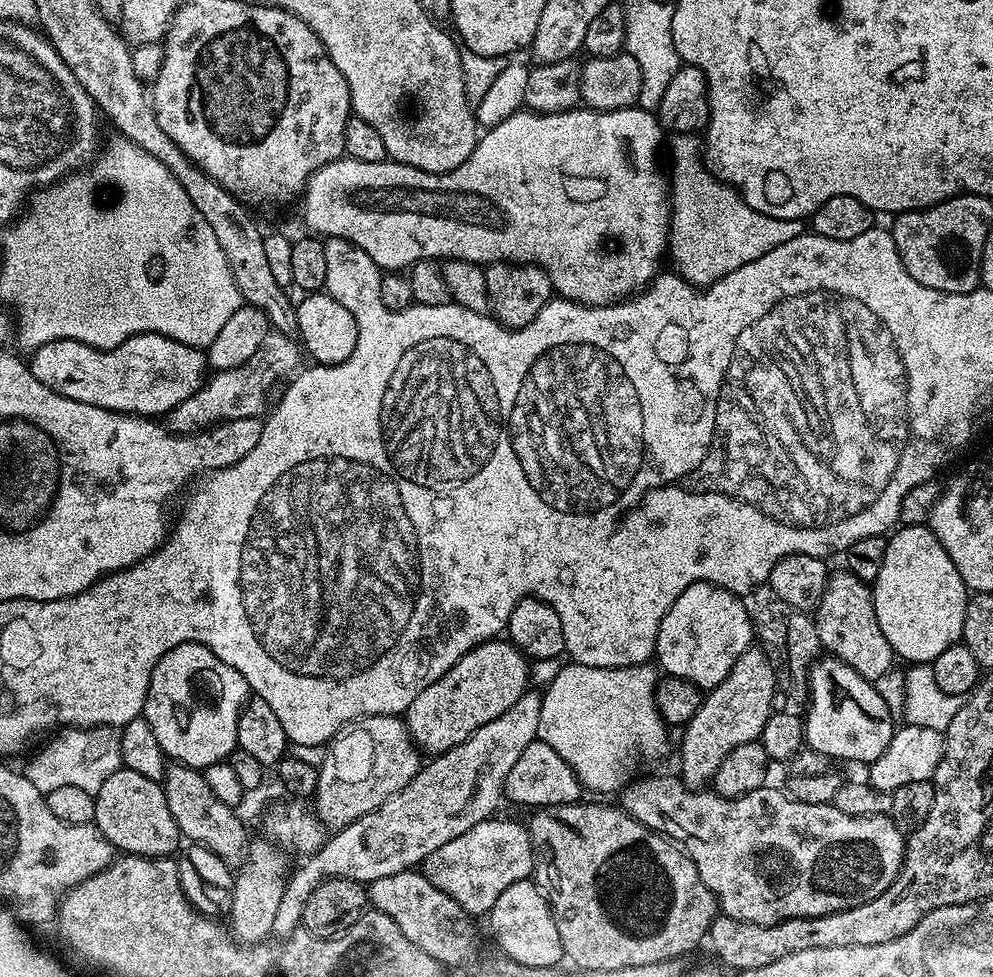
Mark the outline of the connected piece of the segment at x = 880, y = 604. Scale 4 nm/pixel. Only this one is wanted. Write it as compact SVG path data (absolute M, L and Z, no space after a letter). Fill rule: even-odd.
M905 524L888 536L882 571L871 589L878 626L899 659L926 664L961 639L970 592L942 542L924 524Z

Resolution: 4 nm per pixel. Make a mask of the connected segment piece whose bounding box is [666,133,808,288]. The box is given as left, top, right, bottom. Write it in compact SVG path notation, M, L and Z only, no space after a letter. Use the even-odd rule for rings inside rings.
M673 133L666 152L670 154L669 184L669 228L668 256L673 260L675 273L683 277L688 284L696 288L705 288L714 281L721 280L726 274L733 273L740 266L760 258L770 250L785 245L793 238L807 233L808 224L805 219L774 219L769 215L754 210L740 196L735 188L719 181L708 171L703 162L701 139L693 133Z

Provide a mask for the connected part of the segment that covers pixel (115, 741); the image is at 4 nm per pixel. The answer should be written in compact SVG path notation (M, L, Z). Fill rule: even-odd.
M68 726L56 734L57 736L29 762L26 769L28 780L43 794L61 786L78 786L81 790L95 794L102 782L106 782L110 774L121 768L120 738L111 727Z

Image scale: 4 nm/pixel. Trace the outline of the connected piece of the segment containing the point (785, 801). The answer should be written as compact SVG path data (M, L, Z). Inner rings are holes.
M652 776L649 780L642 781L641 784L631 784L629 783L623 789L622 795L619 797L621 800L618 800L619 807L652 831L659 832L678 842L682 851L694 862L702 882L716 896L719 911L735 920L745 920L751 924L776 924L780 920L789 920L795 916L825 916L831 912L841 912L847 908L865 904L872 900L872 884L876 884L876 892L882 894L880 888L886 891L887 888L884 887L884 884L890 887L904 861L906 836L905 833L900 832L889 815L851 816L850 814L842 814L842 810L835 808L832 803L810 806L806 802L793 800L781 789L780 793L778 789L770 788L770 786L763 786L744 796L728 799L713 790L693 790L685 785L683 779L676 777L675 780L672 776ZM844 848L892 848L892 852L888 852L888 856L868 856L868 852L848 852L848 856L844 856Z

